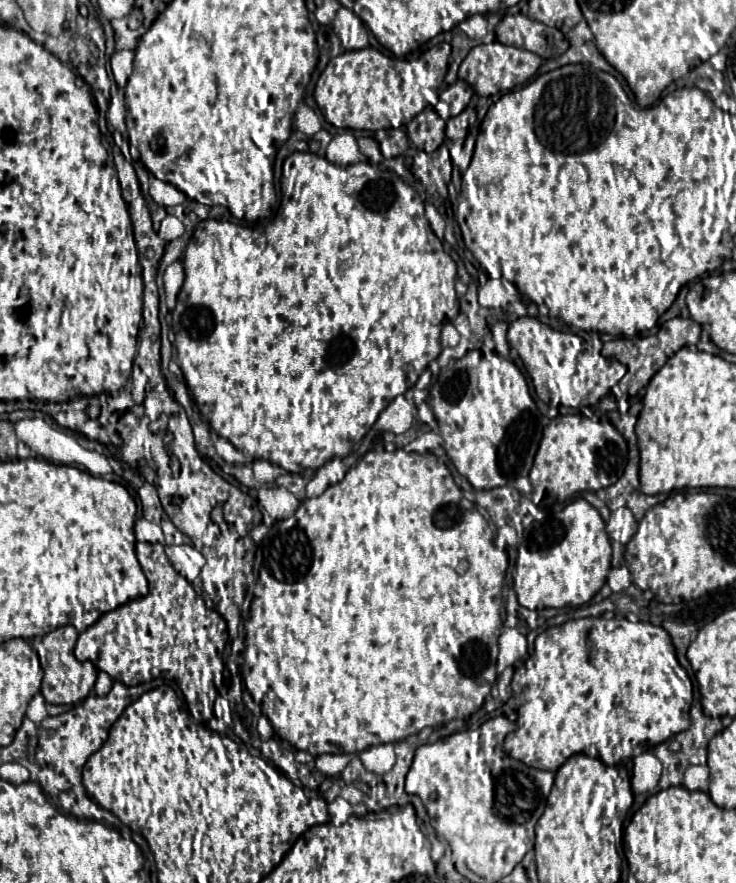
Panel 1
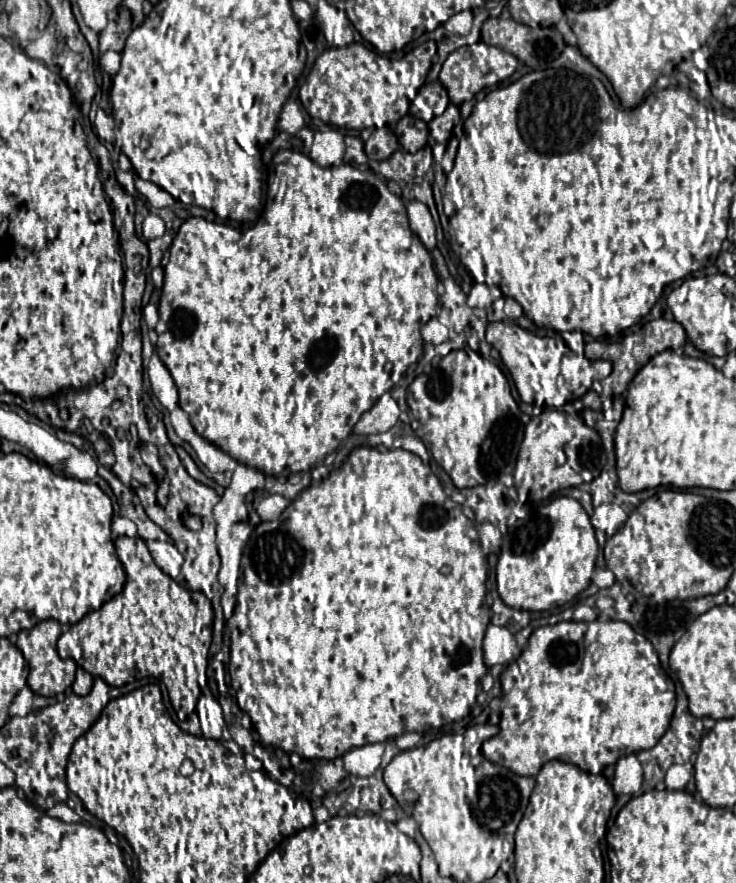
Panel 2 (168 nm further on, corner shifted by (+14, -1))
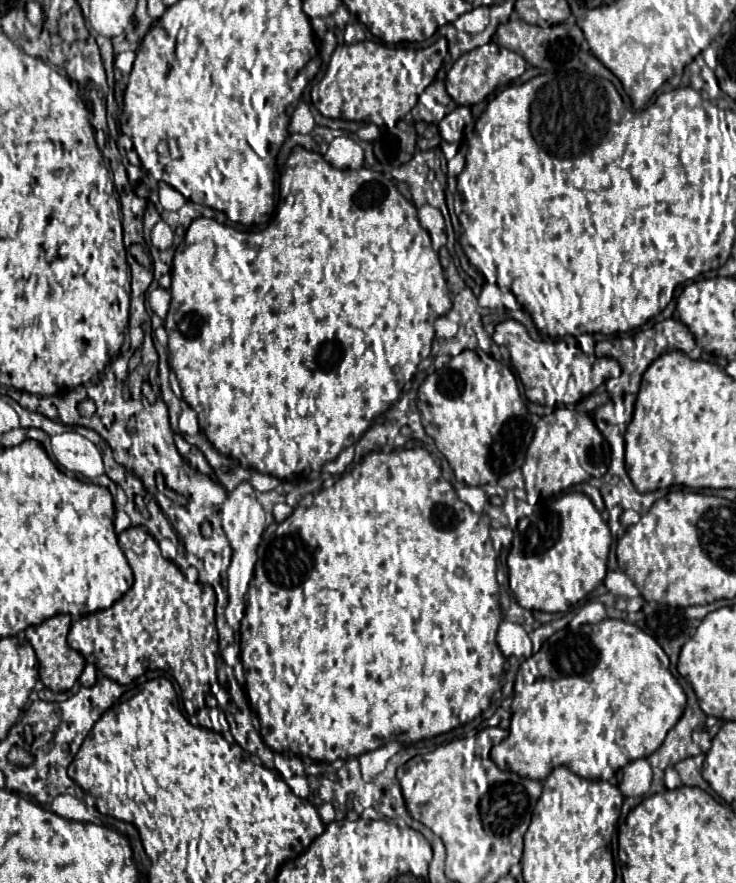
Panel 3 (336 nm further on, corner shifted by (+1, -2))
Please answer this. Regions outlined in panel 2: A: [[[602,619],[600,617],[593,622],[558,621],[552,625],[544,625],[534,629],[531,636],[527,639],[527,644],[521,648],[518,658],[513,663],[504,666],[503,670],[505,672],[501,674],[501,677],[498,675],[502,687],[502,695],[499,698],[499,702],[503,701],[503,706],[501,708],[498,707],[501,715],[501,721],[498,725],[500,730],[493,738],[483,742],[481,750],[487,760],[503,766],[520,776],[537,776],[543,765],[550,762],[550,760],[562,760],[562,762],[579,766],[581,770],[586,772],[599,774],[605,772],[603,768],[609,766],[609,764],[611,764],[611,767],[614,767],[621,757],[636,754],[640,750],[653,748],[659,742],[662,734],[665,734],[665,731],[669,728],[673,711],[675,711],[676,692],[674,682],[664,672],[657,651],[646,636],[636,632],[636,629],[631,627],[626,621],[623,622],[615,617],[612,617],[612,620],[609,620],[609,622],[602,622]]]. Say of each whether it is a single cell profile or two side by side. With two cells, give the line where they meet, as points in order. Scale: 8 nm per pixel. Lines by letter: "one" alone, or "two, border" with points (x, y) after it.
A: one

